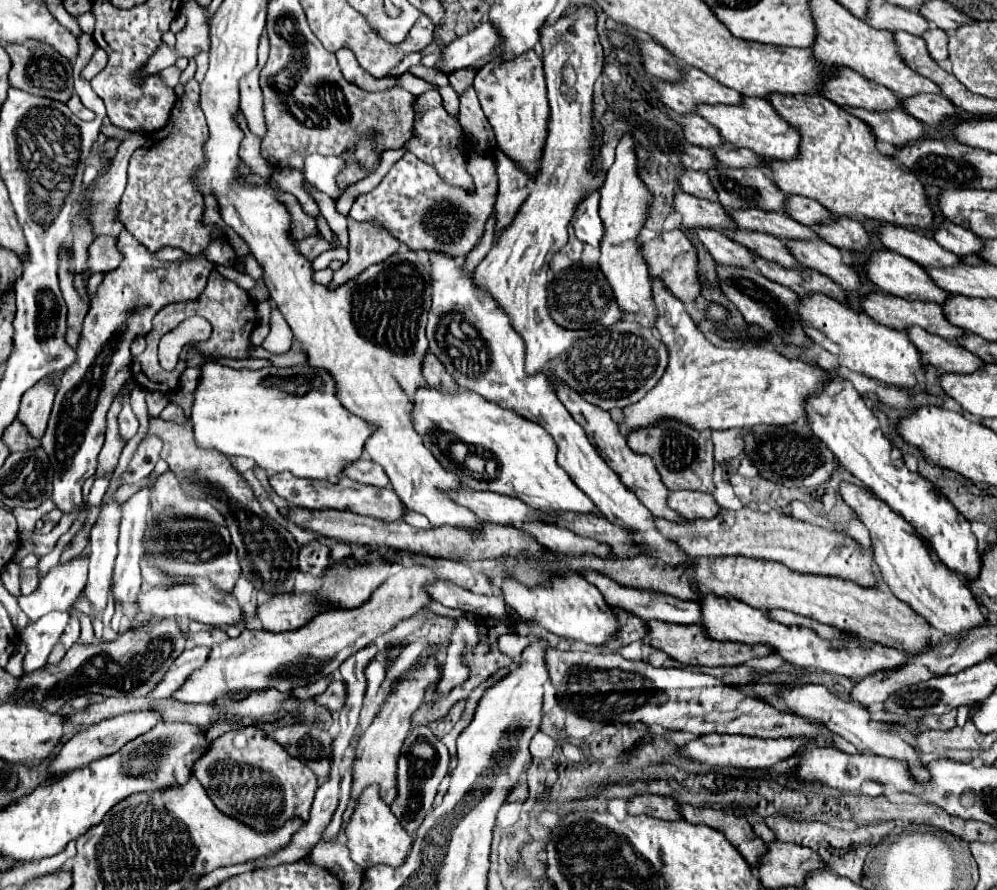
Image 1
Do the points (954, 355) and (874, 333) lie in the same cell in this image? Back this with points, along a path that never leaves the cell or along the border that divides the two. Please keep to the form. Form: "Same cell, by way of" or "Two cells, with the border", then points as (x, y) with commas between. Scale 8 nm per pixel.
Two cells, with the border (907, 331), (907, 334), (909, 334), (910, 339), (915, 343), (915, 346), (917, 346), (917, 348), (921, 351), (923, 362), (926, 364)

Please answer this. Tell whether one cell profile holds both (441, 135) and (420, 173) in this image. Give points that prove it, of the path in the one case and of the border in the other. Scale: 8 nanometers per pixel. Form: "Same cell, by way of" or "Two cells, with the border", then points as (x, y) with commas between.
Two cells, with the border (407, 152), (413, 153), (423, 162), (435, 167), (437, 174), (446, 182), (446, 185), (458, 187), (458, 189), (466, 190), (466, 193), (472, 194)

